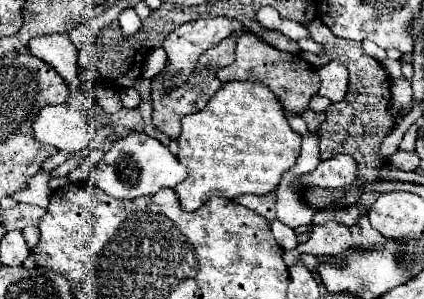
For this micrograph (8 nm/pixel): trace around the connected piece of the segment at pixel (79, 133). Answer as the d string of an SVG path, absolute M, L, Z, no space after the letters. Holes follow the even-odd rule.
M72 91L68 95L68 103L64 105L48 105L42 107L36 121L34 121L34 137L38 141L54 141L54 147L58 151L74 153L84 147L88 147L92 133L94 133L94 115L98 111L98 103L88 99L82 91ZM44 111L54 111L54 113L44 113Z

